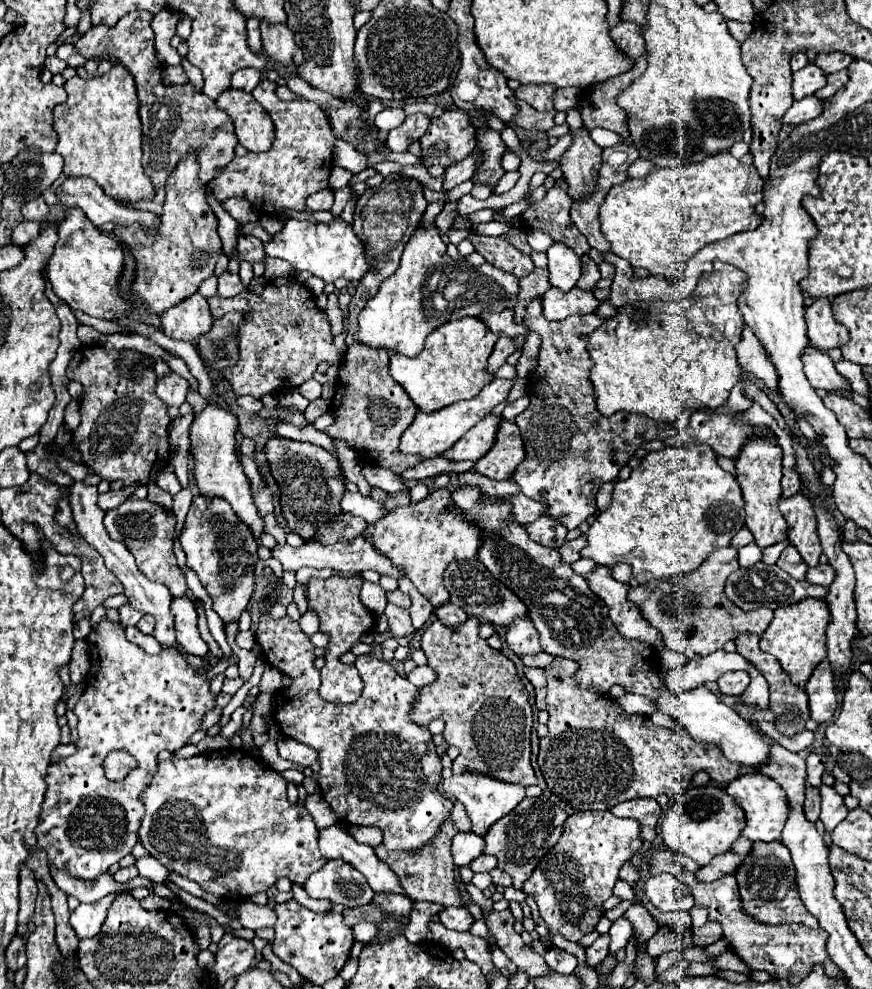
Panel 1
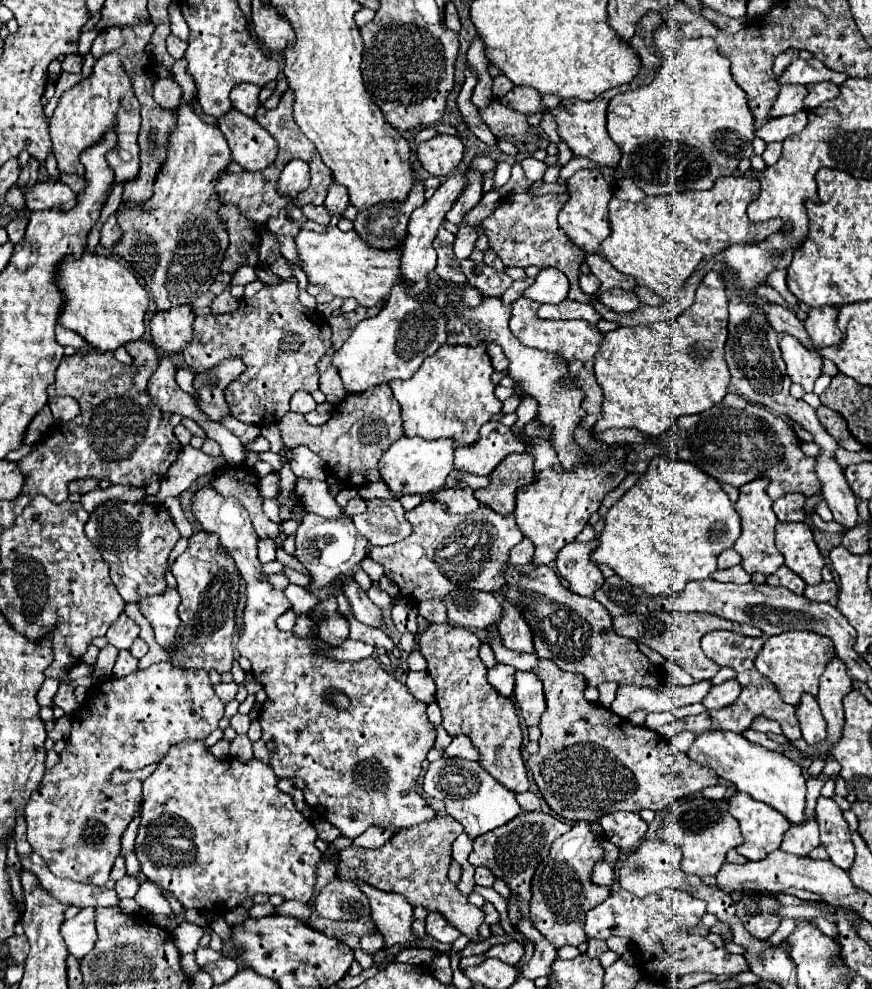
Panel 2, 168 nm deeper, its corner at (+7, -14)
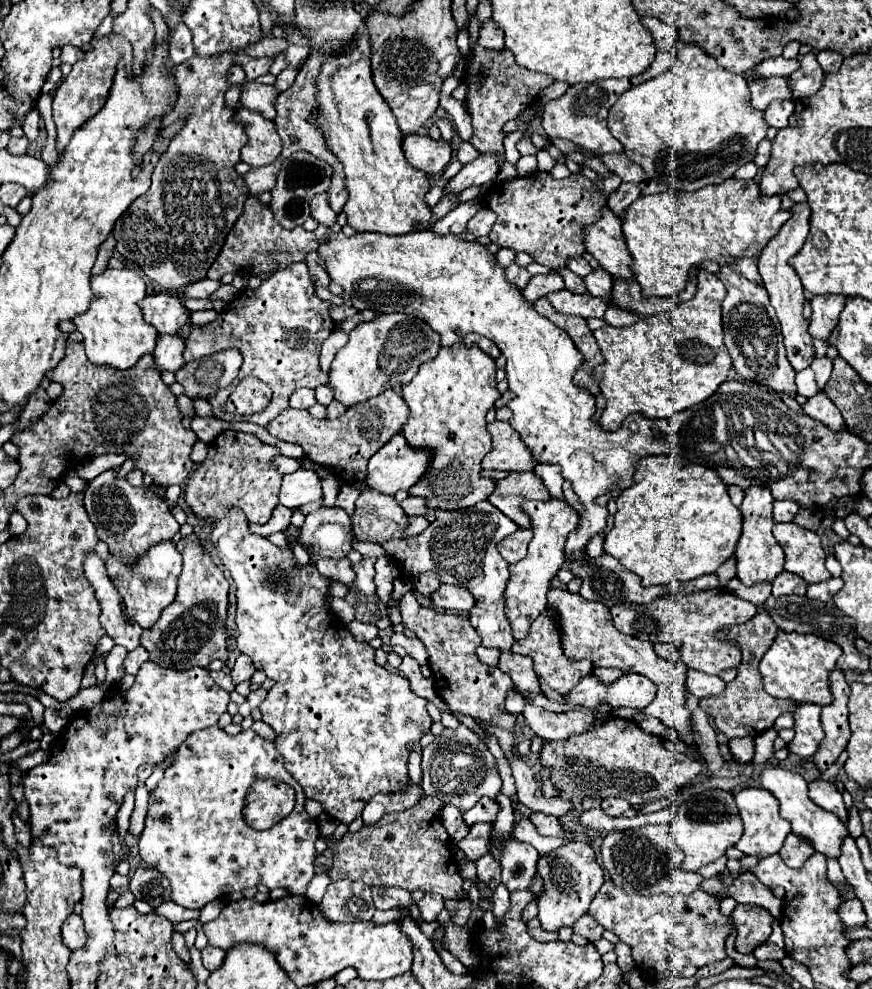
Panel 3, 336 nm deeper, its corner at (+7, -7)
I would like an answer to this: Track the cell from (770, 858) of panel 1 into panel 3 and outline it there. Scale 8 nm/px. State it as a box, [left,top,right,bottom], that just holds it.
[731,904,773,954]

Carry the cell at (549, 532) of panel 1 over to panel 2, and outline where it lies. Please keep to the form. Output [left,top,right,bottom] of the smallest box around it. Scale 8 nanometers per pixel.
[509,539,535,565]

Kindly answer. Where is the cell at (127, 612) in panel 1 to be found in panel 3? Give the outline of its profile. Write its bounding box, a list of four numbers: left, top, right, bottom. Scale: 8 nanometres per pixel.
[85,552,143,652]

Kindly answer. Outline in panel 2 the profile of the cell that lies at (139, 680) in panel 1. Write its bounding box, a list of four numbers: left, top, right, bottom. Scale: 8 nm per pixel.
[25,663,225,885]

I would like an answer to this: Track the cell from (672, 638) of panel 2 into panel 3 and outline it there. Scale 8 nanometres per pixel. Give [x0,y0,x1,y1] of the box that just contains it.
[611,582,757,674]

